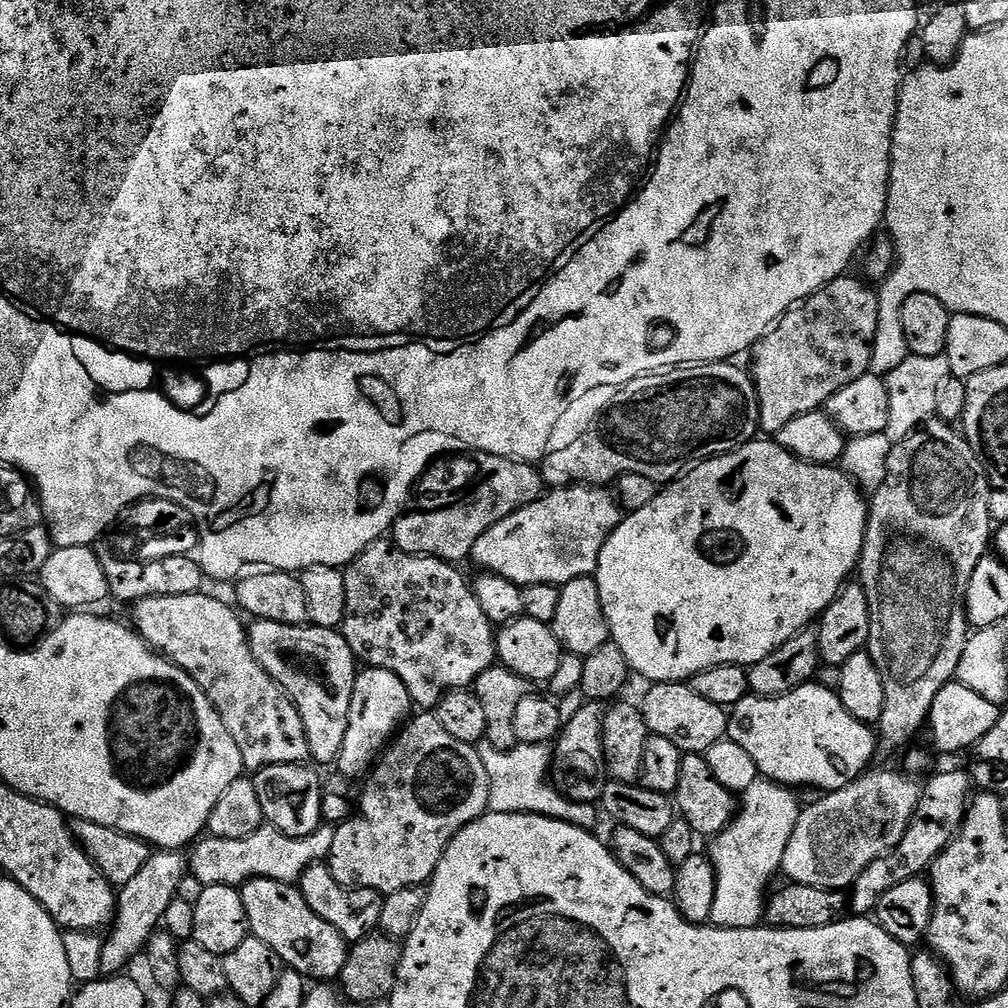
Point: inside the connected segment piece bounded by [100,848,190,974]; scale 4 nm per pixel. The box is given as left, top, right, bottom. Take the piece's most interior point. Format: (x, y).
(141, 908)

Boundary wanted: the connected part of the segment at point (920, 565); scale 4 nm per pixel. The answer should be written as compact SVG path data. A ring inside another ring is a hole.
M925 423L893 447L885 481L870 496L862 568L876 576L874 620L878 625L878 640L880 636L884 643L883 659L890 685L888 703L878 721L881 753L907 749L913 743L911 740L916 731L927 725L934 698L938 698L942 686L953 683L970 635L966 607L970 578L974 578L978 562L989 555L994 540L994 521L990 512L994 485L988 481L989 469L967 435L959 436L950 425L936 423Z

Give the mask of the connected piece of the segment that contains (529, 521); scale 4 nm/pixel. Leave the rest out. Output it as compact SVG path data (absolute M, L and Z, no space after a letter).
M577 482L562 488L552 488L540 495L537 500L514 510L502 522L490 526L478 542L474 542L471 559L477 560L491 573L507 576L512 582L521 586L550 584L563 586L579 576L592 576L596 563L600 560L602 546L610 538L610 534L620 525L622 509L620 497L611 487L599 483Z

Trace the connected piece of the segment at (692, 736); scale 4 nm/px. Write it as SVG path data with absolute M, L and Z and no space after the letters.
M666 680L653 683L651 687L642 699L642 707L648 727L655 735L689 740L690 743L697 744L700 747L697 749L700 750L708 749L711 744L716 744L729 735L729 709L725 705L715 704L691 683Z

